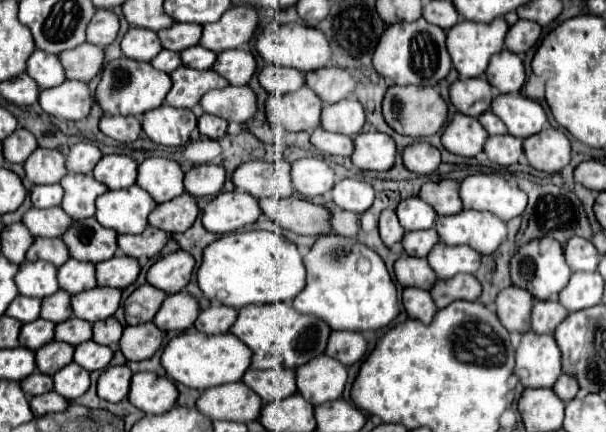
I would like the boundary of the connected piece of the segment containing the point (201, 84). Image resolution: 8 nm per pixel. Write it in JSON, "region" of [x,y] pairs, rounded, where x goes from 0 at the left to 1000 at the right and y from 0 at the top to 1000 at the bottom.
{"region":[[[305,150],[289,160],[279,178],[285,188],[285,201],[276,215],[276,243],[282,243],[282,248],[305,248],[305,252],[318,252],[318,243],[325,243],[328,229],[342,211],[365,206],[365,201],[378,197],[351,160],[322,164],[322,160],[305,155]]]}

